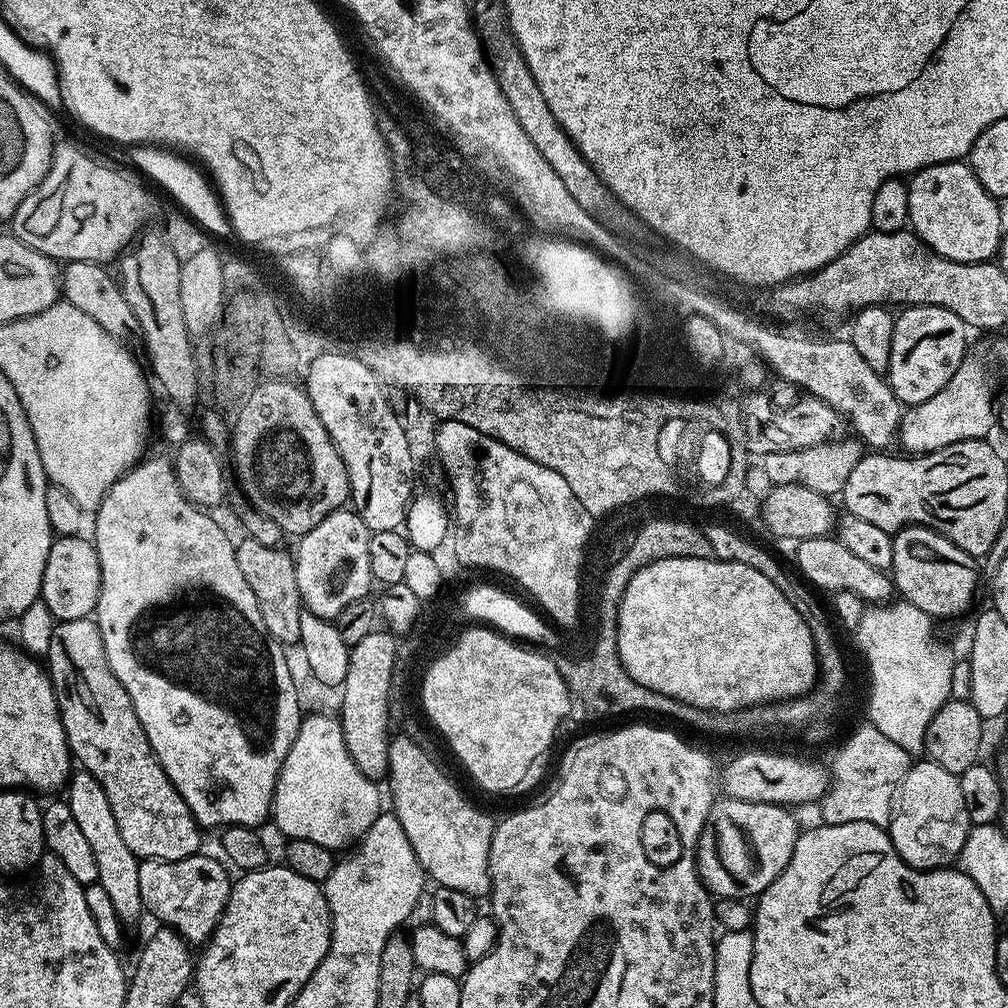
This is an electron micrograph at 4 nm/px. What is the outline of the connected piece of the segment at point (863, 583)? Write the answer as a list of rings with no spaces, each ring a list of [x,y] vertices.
[[[831,535],[819,536],[801,540],[795,548],[796,564],[801,572],[799,575],[809,585],[817,589],[825,588],[828,594],[849,592],[860,596],[865,602],[888,602],[893,599],[894,585],[891,575],[883,568],[870,566],[870,562],[858,558],[858,554],[852,554],[840,539],[833,538]]]

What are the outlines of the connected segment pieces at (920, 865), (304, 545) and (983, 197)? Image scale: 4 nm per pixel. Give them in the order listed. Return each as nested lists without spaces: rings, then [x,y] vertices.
[[[927,758],[915,761],[896,796],[896,809],[888,827],[892,845],[911,868],[932,871],[949,867],[960,856],[972,823],[964,804],[959,777]]]
[[[347,507],[339,508],[337,512],[331,512],[314,530],[303,533],[299,537],[300,545],[294,548],[296,561],[296,577],[298,578],[298,590],[301,601],[309,612],[313,612],[318,618],[335,621],[336,617],[350,606],[350,602],[358,602],[369,595],[368,591],[374,587],[372,570],[370,568],[370,538],[372,532],[366,526],[359,511],[348,512]]]
[[[964,162],[931,164],[911,173],[907,181],[911,231],[925,240],[939,256],[963,264],[983,264],[991,261],[1000,248],[1000,208],[997,197],[991,196],[978,182]]]

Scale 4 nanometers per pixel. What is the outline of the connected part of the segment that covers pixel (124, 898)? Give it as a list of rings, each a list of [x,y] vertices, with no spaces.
[[[76,770],[69,775],[66,799],[96,859],[98,865],[96,883],[102,886],[102,890],[106,890],[121,924],[131,926],[138,923],[140,916],[145,915],[142,893],[138,890],[138,866],[141,857],[136,856],[134,850],[130,850],[130,846],[126,846],[125,840],[122,839],[118,822],[114,818],[114,810],[110,810],[110,798],[106,798],[106,790],[98,786],[98,778],[94,778],[94,774]]]

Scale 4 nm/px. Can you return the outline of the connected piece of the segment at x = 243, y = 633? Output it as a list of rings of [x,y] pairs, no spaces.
[[[150,456],[141,459],[126,475],[120,476],[118,482],[114,482],[114,486],[110,486],[110,490],[104,495],[100,507],[95,509],[94,543],[100,559],[102,582],[94,619],[102,634],[110,670],[114,670],[126,694],[130,694],[130,702],[134,702],[138,722],[142,722],[142,730],[146,730],[146,738],[162,770],[170,778],[178,794],[182,794],[186,806],[190,806],[190,814],[196,819],[197,825],[204,830],[223,830],[234,826],[256,828],[263,820],[269,819],[272,795],[280,771],[300,729],[302,711],[300,712],[300,696],[296,693],[296,680],[292,677],[292,668],[288,665],[287,654],[284,653],[287,652],[285,645],[279,644],[270,634],[270,630],[266,630],[266,622],[262,622],[262,610],[258,610],[254,590],[250,590],[246,578],[242,578],[242,570],[238,570],[234,540],[224,533],[223,526],[212,517],[215,515],[209,514],[203,508],[197,508],[184,497],[178,486],[173,461],[169,457],[167,460],[164,456]]]

